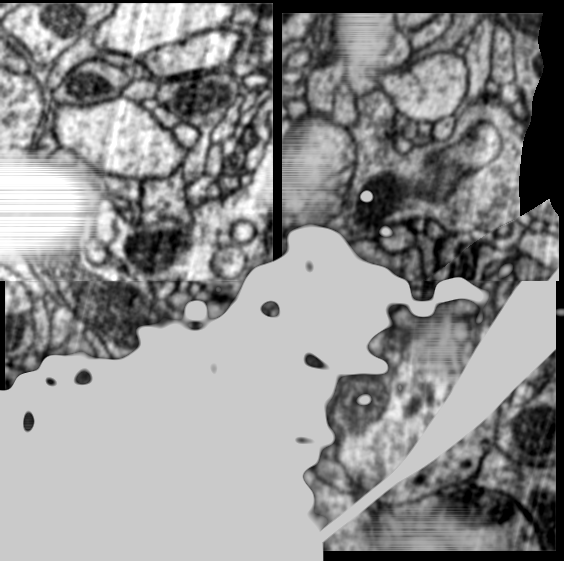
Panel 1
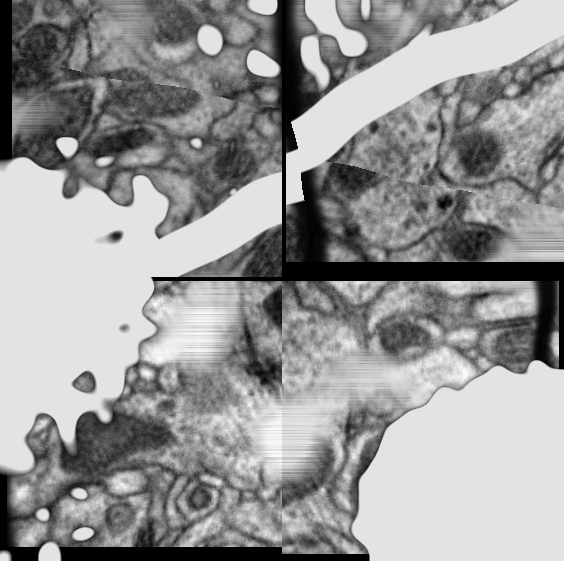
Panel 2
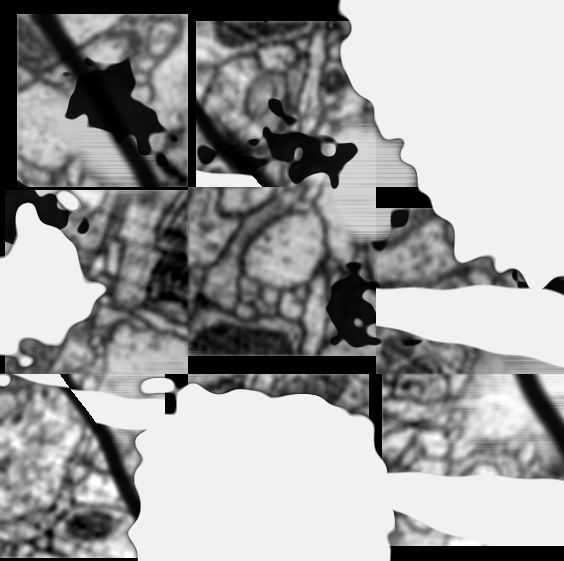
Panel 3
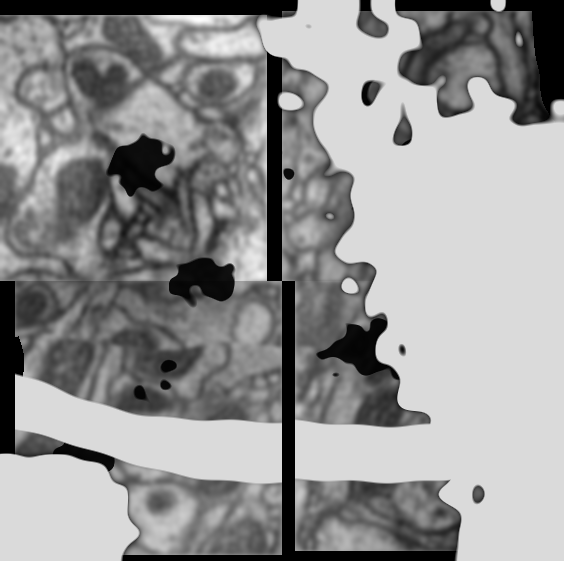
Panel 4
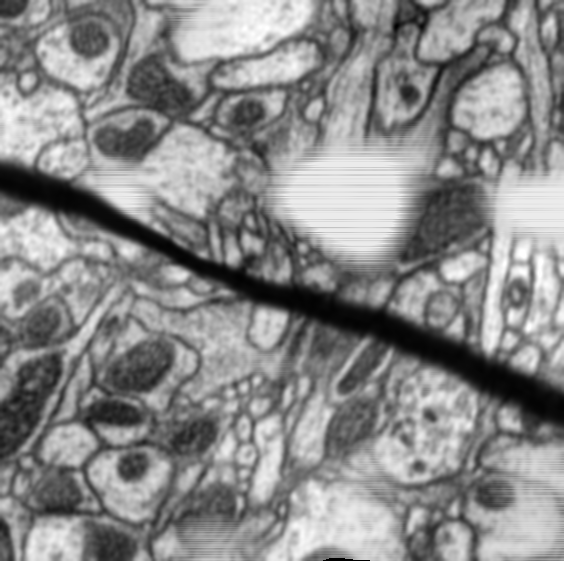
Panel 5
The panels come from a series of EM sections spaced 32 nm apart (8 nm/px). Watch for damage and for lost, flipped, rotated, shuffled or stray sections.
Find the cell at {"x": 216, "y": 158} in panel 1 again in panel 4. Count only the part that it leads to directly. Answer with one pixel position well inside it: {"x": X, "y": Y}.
{"x": 208, "y": 173}

